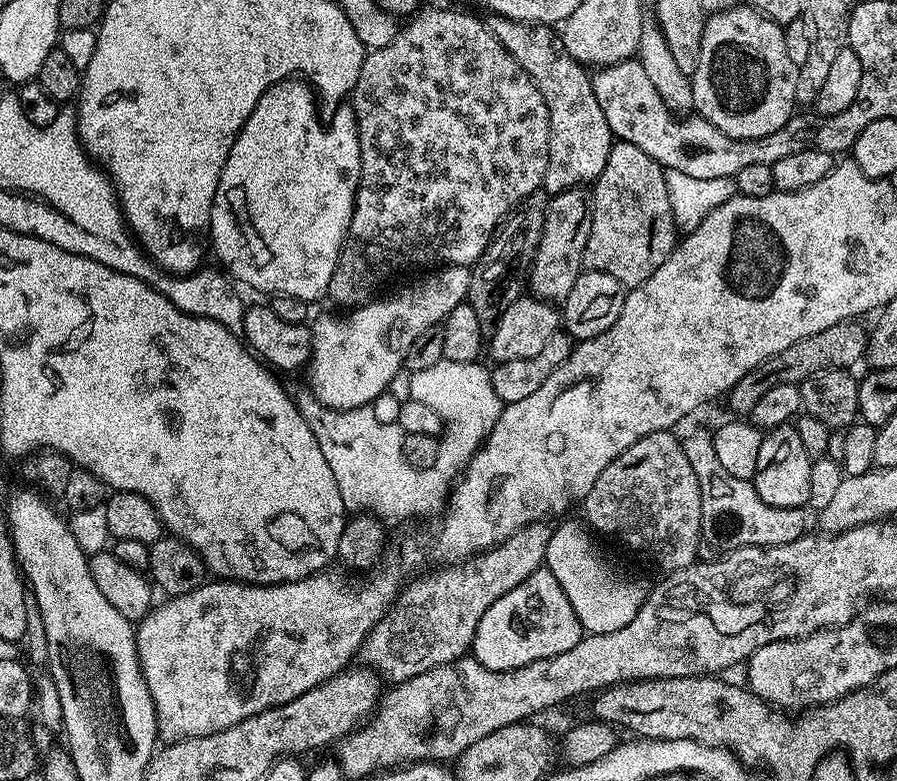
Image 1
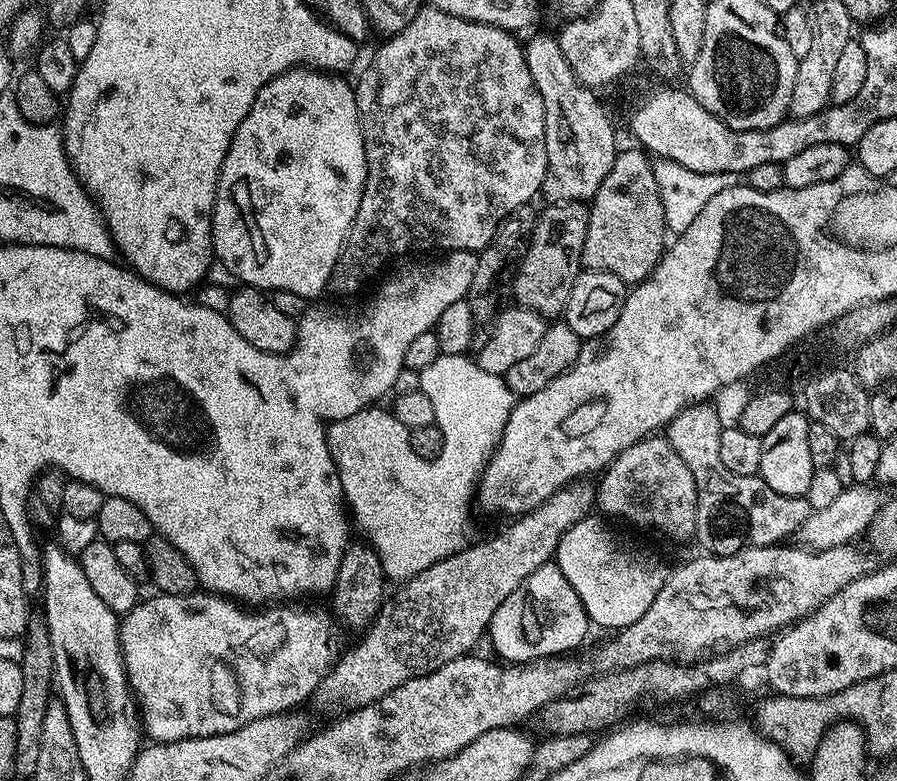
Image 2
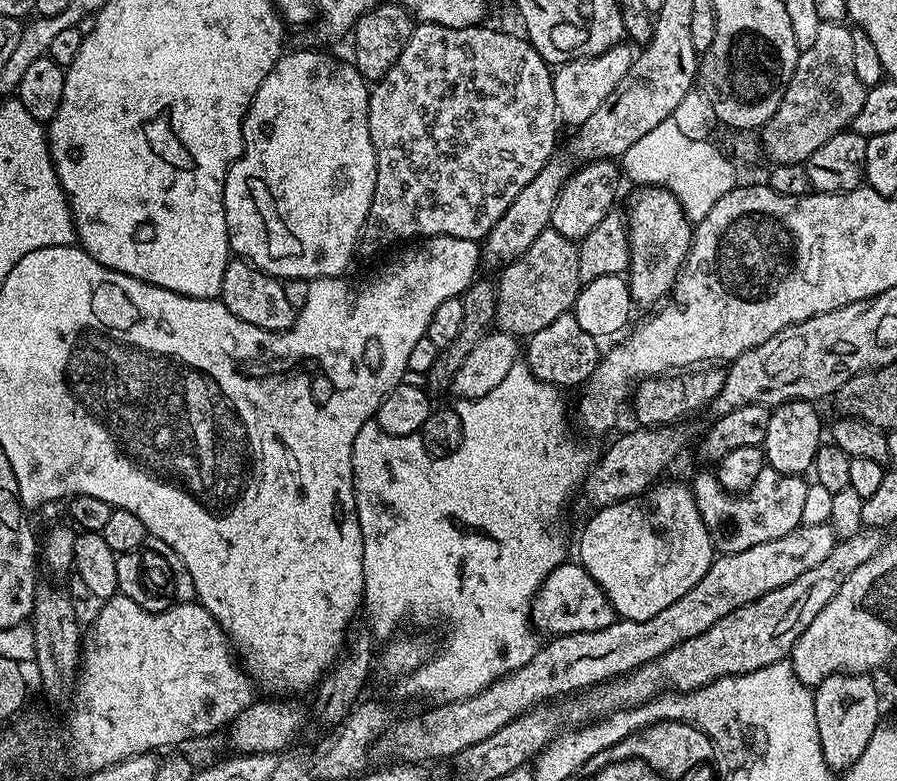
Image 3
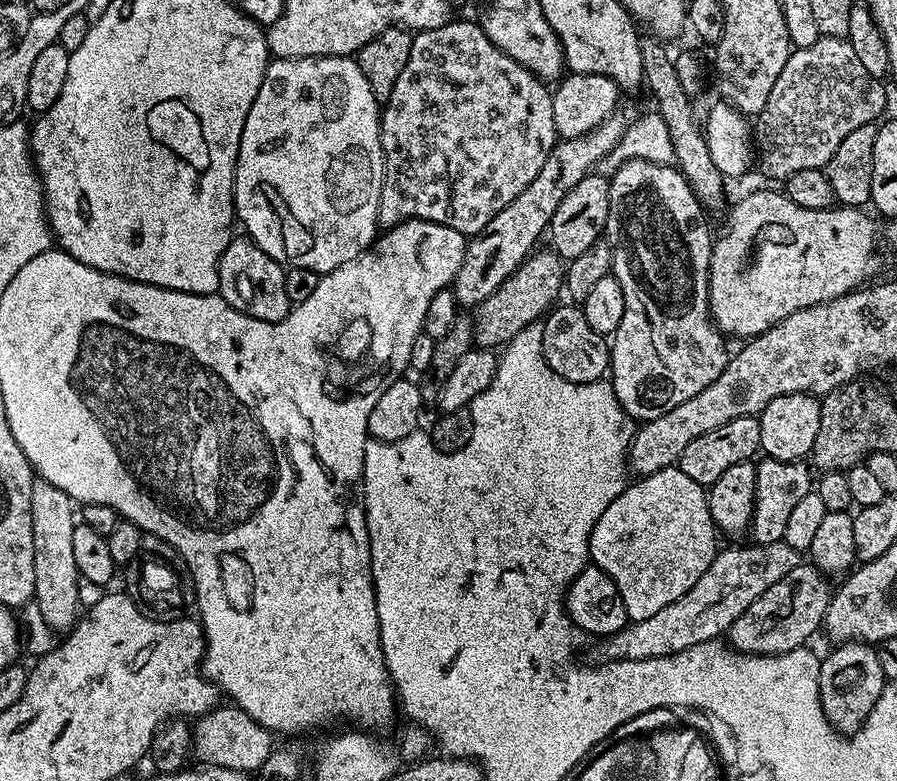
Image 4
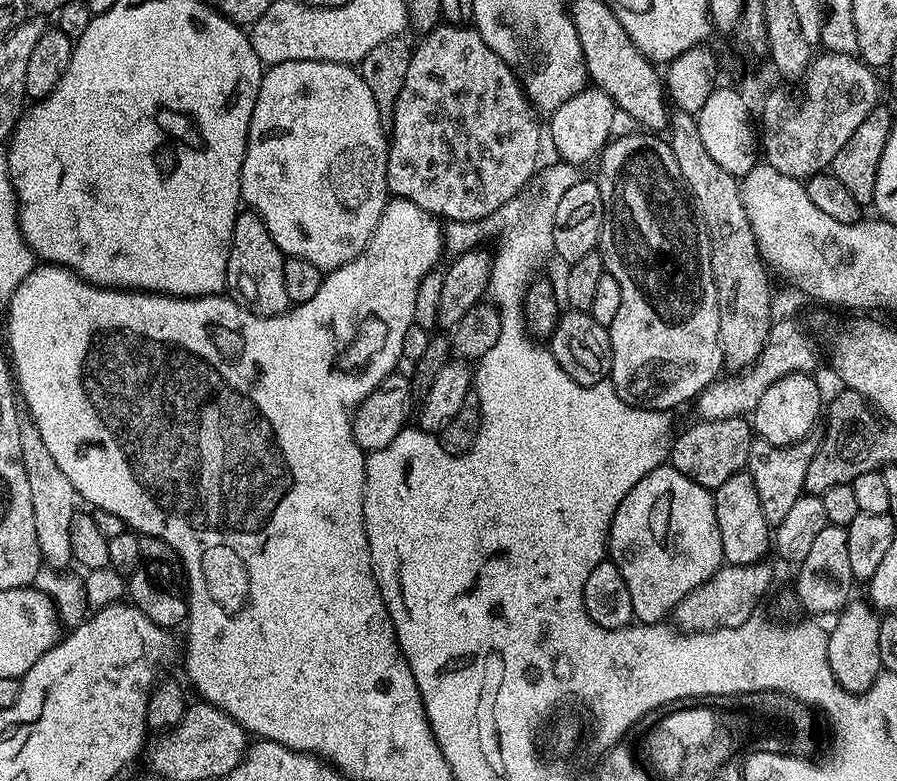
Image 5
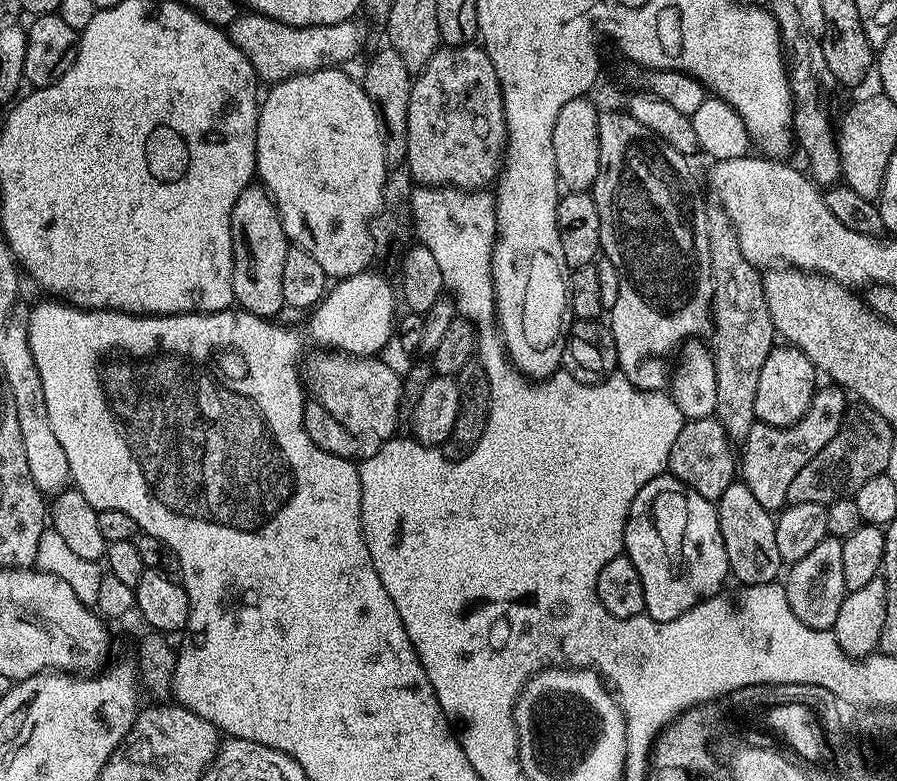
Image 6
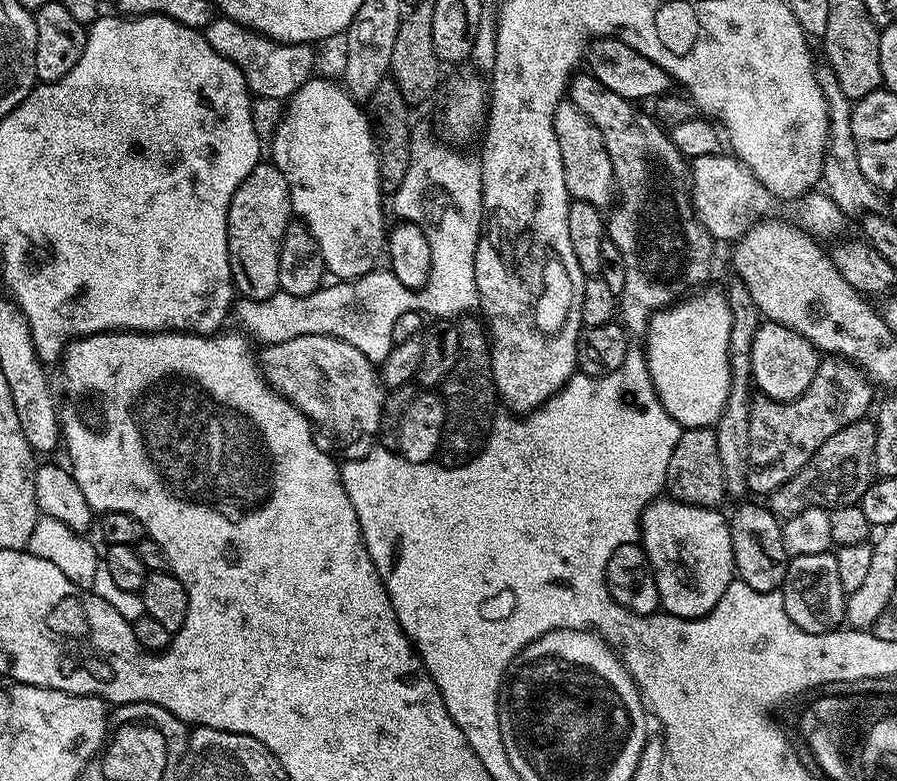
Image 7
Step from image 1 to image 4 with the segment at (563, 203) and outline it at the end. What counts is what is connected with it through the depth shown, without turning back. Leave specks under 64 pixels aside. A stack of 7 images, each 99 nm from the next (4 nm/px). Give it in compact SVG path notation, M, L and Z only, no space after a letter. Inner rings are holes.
M554 250L540 251L533 251L514 275L506 278L506 282L502 282L502 286L498 286L498 290L486 298L486 302L474 309L472 329L474 341L479 347L503 349L526 326L537 323L561 299L559 296L560 292L562 296L564 288L565 261Z

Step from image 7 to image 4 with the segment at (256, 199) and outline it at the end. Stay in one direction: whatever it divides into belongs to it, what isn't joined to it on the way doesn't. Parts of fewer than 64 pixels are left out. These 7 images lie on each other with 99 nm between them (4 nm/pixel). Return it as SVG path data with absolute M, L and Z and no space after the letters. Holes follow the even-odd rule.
M233 235L232 241L226 246L226 250L220 259L220 291L218 295L234 310L245 312L259 320L265 320L273 324L286 314L291 312L294 305L290 298L286 298L285 265L279 264L266 250L262 250L248 239L247 235Z

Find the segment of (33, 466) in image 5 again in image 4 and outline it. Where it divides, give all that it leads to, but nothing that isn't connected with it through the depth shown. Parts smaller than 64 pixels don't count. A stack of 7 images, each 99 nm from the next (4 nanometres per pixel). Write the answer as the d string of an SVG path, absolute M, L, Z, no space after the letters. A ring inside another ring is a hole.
M37 479L32 486L32 525L34 526L34 605L39 619L57 633L71 629L81 611L78 588L80 571L74 566L74 530L78 523L77 513L72 512L73 497L66 495L58 486Z

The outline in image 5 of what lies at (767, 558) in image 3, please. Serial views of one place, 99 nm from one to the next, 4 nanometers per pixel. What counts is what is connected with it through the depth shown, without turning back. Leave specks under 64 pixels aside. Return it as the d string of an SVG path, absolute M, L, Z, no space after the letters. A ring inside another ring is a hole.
M768 562L747 564L746 566L725 563L711 578L706 582L702 582L702 586L698 586L698 590L686 594L686 598L682 598L682 602L678 602L678 606L674 609L674 617L676 616L677 624L675 624L675 627L681 633L685 633L713 632L719 628L737 628L738 626L742 626L745 622L757 615L756 603L767 594L768 587L771 584L772 568L768 565Z

